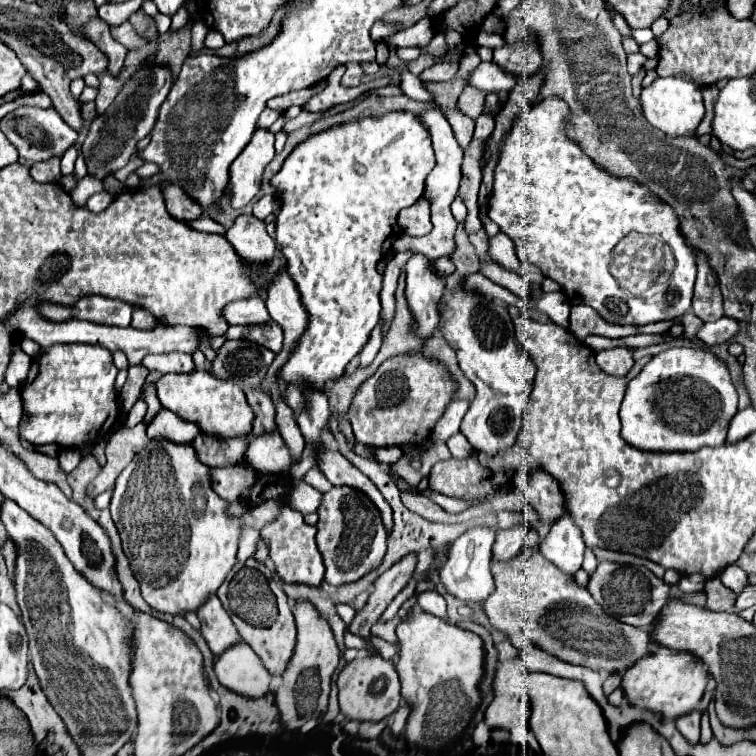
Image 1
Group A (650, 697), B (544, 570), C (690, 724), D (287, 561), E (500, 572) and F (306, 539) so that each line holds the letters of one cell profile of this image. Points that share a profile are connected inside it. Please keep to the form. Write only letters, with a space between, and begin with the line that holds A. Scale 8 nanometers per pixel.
A
B E
C
D F

